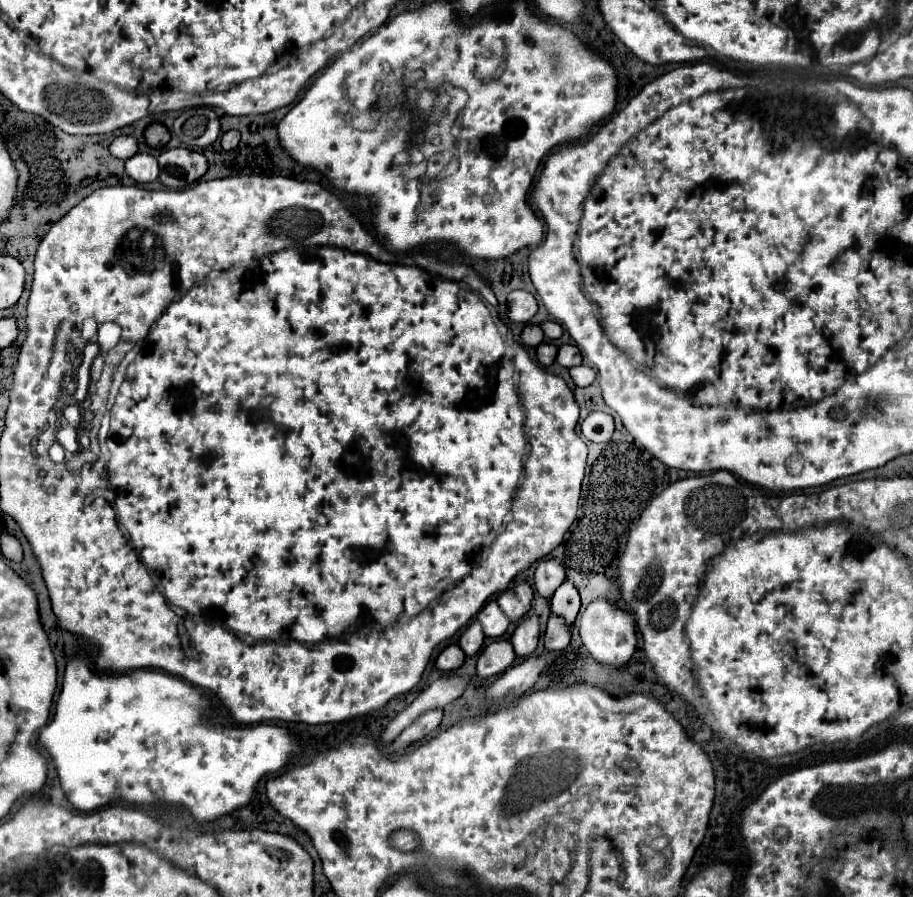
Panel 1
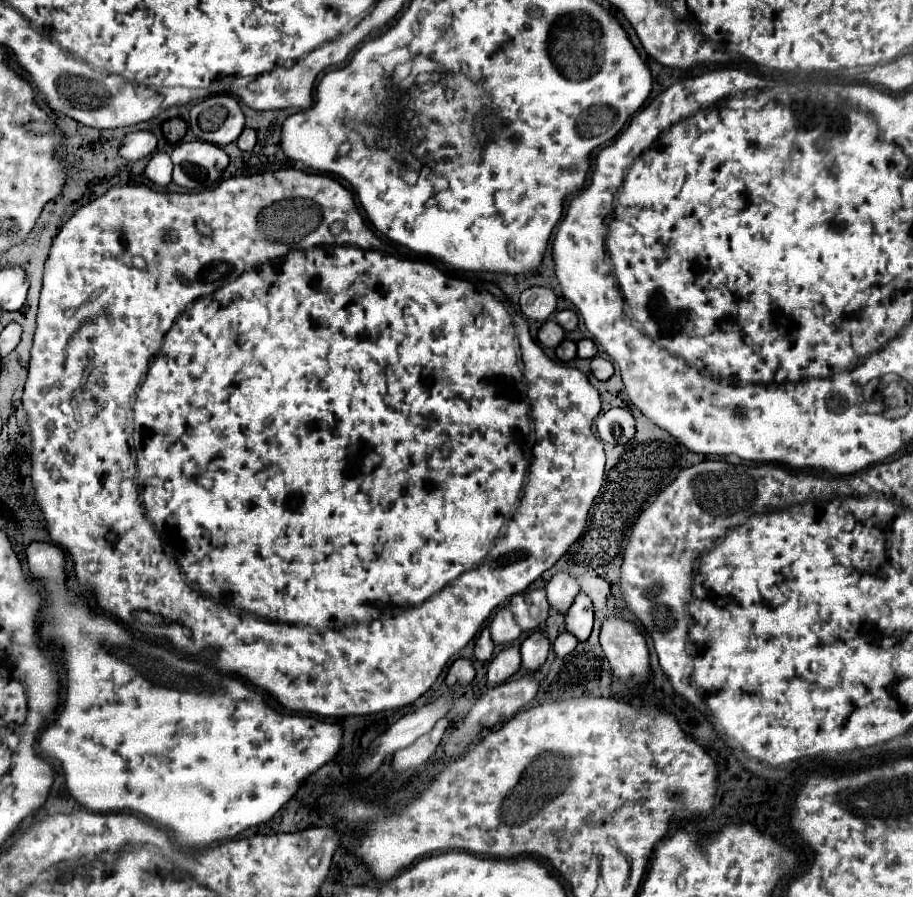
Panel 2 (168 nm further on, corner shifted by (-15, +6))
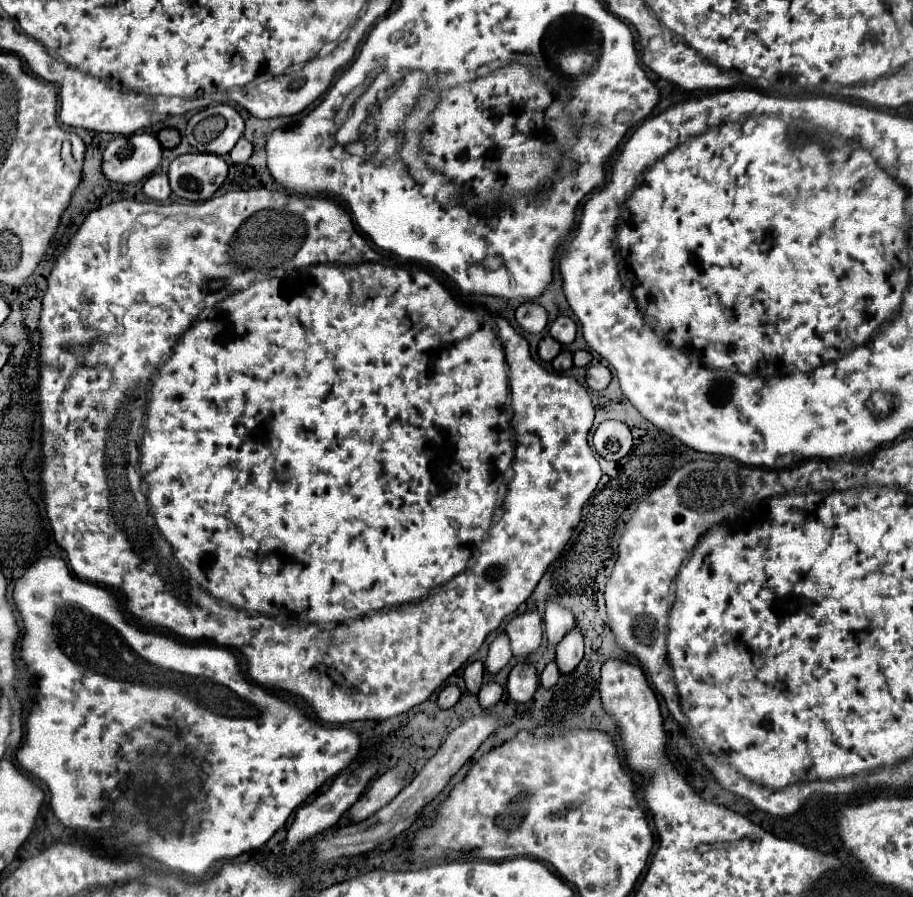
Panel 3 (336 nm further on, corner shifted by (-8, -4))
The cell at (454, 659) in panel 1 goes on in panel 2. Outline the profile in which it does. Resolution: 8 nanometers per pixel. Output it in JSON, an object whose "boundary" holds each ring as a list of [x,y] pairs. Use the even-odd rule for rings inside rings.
{"boundary":[[[457,659],[449,671],[447,671],[447,685],[467,685],[471,683],[475,677],[475,669],[473,669],[473,663],[467,661],[467,659]]]}

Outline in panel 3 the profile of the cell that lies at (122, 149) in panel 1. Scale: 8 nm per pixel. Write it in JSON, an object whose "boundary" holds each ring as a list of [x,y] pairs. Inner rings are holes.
{"boundary":[[[150,133],[116,137],[104,151],[102,171],[114,183],[136,183],[150,175],[162,159],[162,147]]]}

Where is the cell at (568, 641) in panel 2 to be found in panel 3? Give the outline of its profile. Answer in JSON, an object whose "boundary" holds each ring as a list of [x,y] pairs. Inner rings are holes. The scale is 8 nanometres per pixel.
{"boundary":[[[550,661],[550,663],[544,667],[544,671],[542,671],[542,675],[540,675],[540,681],[542,681],[544,687],[552,687],[552,685],[558,681],[558,677],[560,677],[560,669],[558,669],[556,661]]]}

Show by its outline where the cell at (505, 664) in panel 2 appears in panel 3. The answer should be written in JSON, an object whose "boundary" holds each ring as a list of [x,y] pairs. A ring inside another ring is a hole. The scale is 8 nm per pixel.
{"boundary":[[[490,681],[490,683],[482,685],[482,689],[478,691],[478,699],[480,699],[482,709],[494,707],[500,701],[502,693],[504,693],[504,687],[500,683],[496,683],[496,681]]]}

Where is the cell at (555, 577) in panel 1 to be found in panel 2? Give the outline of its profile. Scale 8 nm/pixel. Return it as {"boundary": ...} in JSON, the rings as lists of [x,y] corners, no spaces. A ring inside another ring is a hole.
{"boundary":[[[557,573],[549,583],[547,583],[547,599],[553,609],[559,613],[567,613],[571,603],[575,601],[575,595],[579,593],[579,583],[567,575],[567,573]]]}

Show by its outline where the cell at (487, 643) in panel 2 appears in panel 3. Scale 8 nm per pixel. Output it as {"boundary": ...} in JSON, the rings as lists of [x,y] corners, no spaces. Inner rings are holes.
{"boundary":[[[472,661],[466,669],[464,669],[464,681],[470,693],[478,693],[480,685],[482,685],[482,675],[484,675],[484,663],[482,661]]]}

